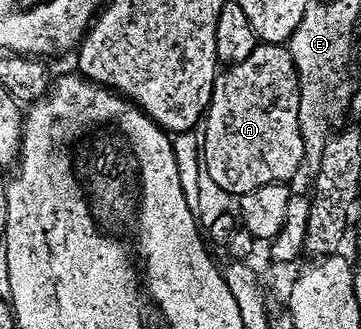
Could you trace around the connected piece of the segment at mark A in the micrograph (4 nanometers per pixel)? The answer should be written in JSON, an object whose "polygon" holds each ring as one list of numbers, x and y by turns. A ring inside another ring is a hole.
{"polygon":[[258,43,255,50,251,50,251,54,247,54,247,58,243,58,243,62,228,65,224,70,218,71,217,81,213,84,213,93,211,94,211,102,209,103,209,111,203,117,203,172,206,177,213,179,212,187,222,192,228,192,230,197,240,198,244,192,255,190,259,186,267,186,268,184,280,184,282,182,292,181,292,176,301,168,301,163,306,163,307,157,305,147,303,146,303,138,299,134,299,78,297,77,297,66,288,47,285,44,263,44]]}

